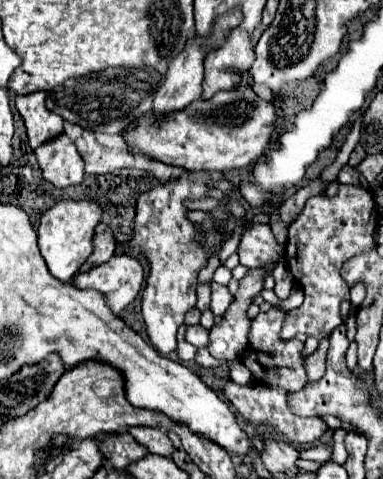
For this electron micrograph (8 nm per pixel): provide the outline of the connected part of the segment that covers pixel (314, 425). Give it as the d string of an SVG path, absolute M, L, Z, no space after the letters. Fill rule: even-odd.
M269 309L267 313L259 313L249 329L249 349L243 351L241 361L245 367L251 369L255 377L255 385L243 387L233 381L225 385L225 397L231 401L231 405L241 413L245 421L251 425L265 425L287 437L291 443L313 443L317 441L325 431L327 425L321 417L297 417L287 405L287 391L289 389L301 389L307 383L307 373L303 367L301 349L303 343L297 339L291 341L279 341L279 329L283 327L285 313L279 309Z

